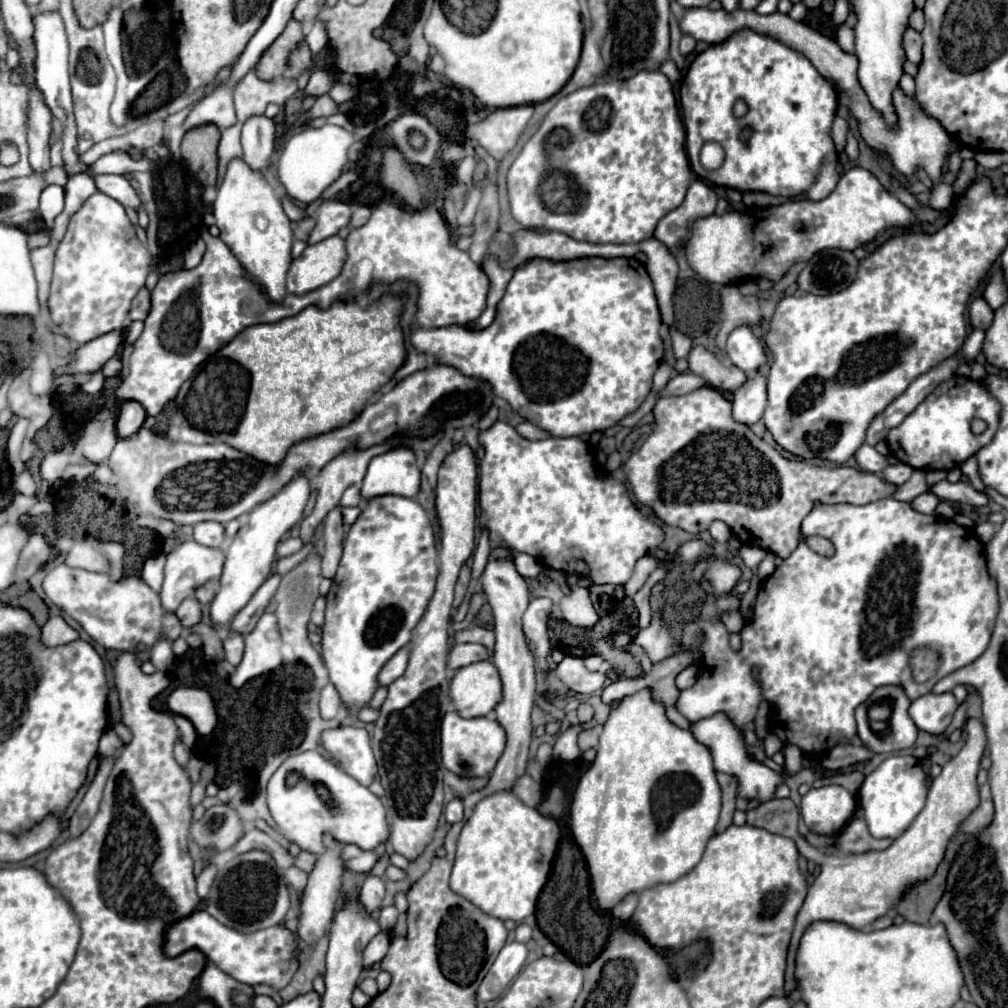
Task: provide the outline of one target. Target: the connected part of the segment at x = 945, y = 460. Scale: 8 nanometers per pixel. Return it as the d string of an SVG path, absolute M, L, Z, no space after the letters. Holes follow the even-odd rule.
M953 376L947 382L941 382L897 428L893 428L889 432L887 444L889 444L891 454L899 462L909 464L917 470L951 470L951 468L957 468L959 464L963 464L977 450L981 450L993 438L997 424L999 424L999 402L995 402L995 398L991 398L991 394L987 394L987 390L983 390L983 382L973 382L963 376ZM973 418L979 418L987 424L985 432L979 436L975 436L971 432Z

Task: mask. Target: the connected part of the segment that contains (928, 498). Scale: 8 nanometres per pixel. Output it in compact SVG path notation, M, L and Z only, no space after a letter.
M925 492L925 494L919 494L911 502L911 508L917 510L917 512L921 512L921 514L933 514L937 504L939 504L939 498L935 498L935 494L931 494L931 492Z

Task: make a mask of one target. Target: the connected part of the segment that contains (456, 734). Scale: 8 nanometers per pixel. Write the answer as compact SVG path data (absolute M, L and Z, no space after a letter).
M449 712L441 724L441 756L443 766L461 778L487 778L499 756L505 750L503 728L489 718L463 718L457 712Z

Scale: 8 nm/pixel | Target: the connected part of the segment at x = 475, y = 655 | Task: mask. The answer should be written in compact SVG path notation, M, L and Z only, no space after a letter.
M455 644L449 652L447 666L451 670L457 670L457 668L469 666L479 660L489 660L489 656L491 656L491 652L483 644Z

